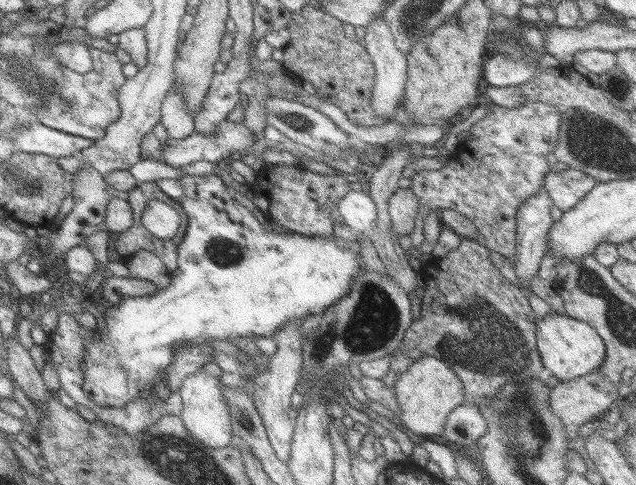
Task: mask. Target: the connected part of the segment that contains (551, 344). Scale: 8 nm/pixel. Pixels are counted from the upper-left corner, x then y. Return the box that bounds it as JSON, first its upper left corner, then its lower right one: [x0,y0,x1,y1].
[535,312,605,382]

